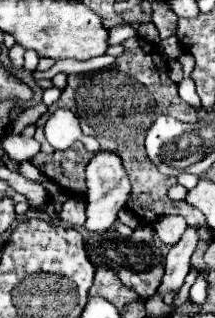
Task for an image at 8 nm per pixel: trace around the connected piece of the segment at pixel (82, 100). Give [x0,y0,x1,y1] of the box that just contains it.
[48,52,198,224]

